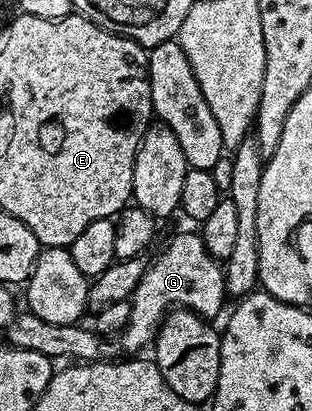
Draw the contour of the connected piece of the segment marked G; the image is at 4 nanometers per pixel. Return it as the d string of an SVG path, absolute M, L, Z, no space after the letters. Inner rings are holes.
M195 231L180 232L160 253L156 261L149 263L144 269L144 277L138 282L138 286L132 292L131 305L132 313L128 324L118 333L120 348L124 354L140 354L144 347L155 341L156 333L160 331L160 324L164 321L165 315L178 308L186 308L190 312L197 312L199 316L213 318L224 308L226 293L224 291L224 270L221 261L214 259L206 250L204 240Z

